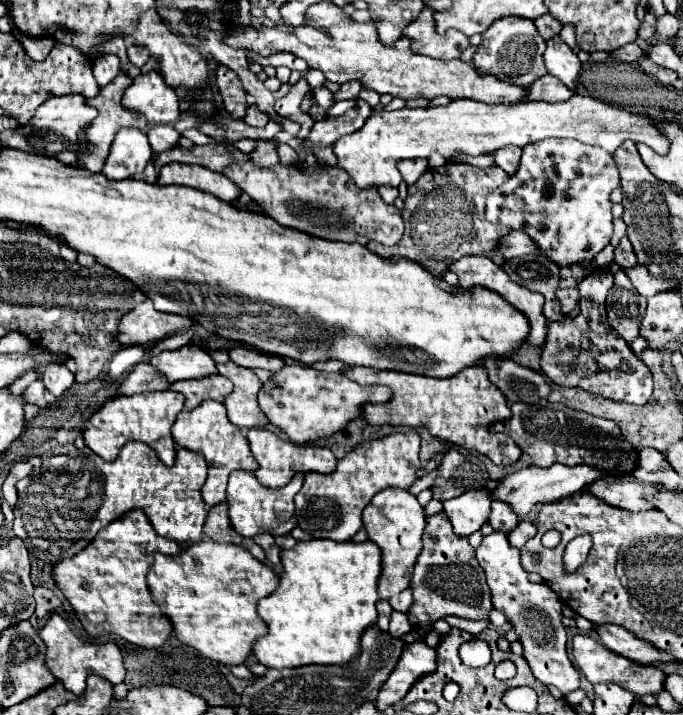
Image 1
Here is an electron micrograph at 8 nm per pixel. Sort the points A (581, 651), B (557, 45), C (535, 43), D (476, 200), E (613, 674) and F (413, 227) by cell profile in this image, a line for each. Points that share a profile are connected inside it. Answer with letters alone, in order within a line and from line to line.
A E
B
C
D F

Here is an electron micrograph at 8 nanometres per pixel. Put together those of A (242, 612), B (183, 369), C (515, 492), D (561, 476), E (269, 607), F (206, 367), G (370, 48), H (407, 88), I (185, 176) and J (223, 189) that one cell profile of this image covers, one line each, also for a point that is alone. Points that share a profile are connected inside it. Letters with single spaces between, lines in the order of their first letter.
A
B F
C D
E
G H
I J

